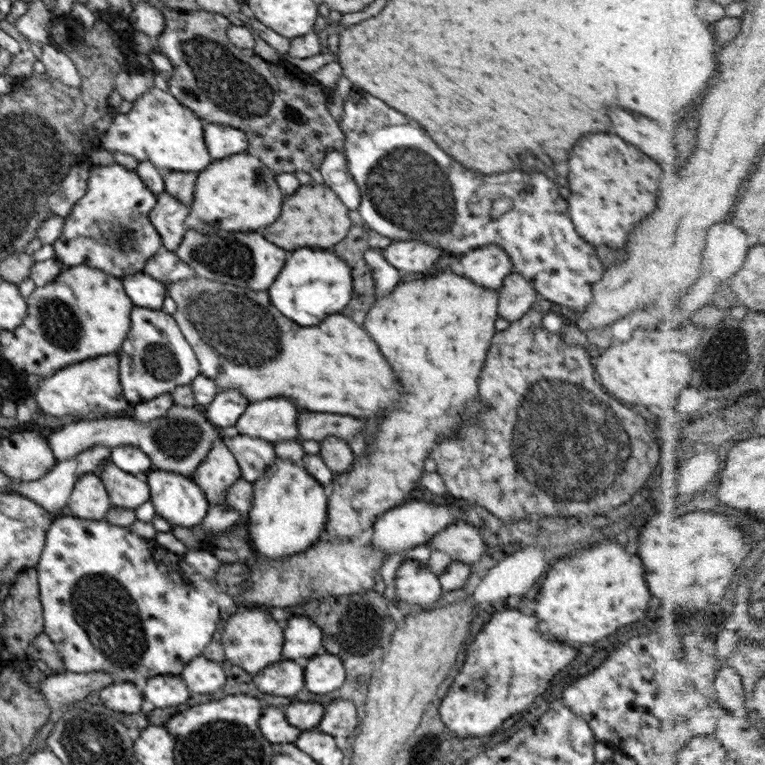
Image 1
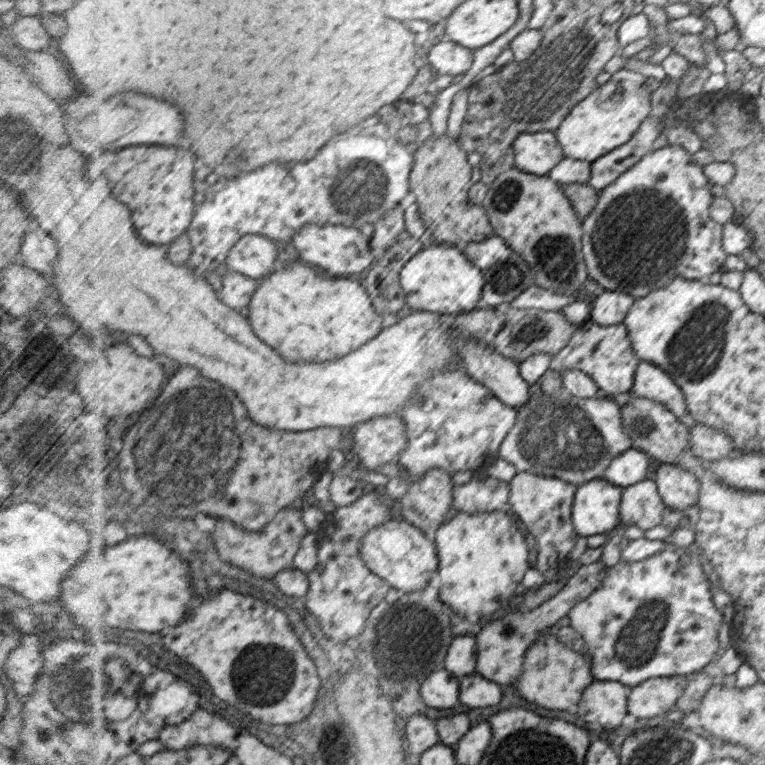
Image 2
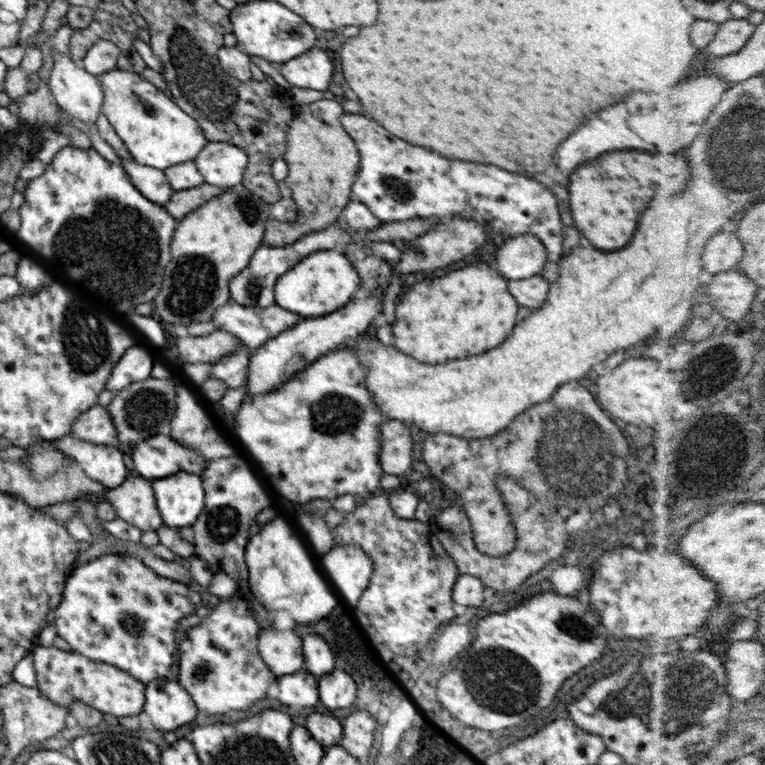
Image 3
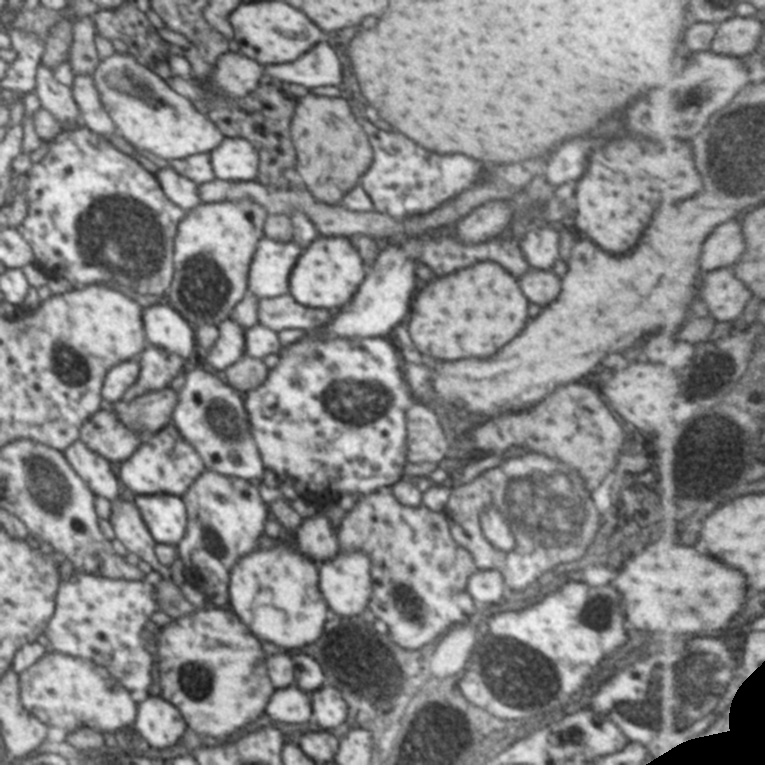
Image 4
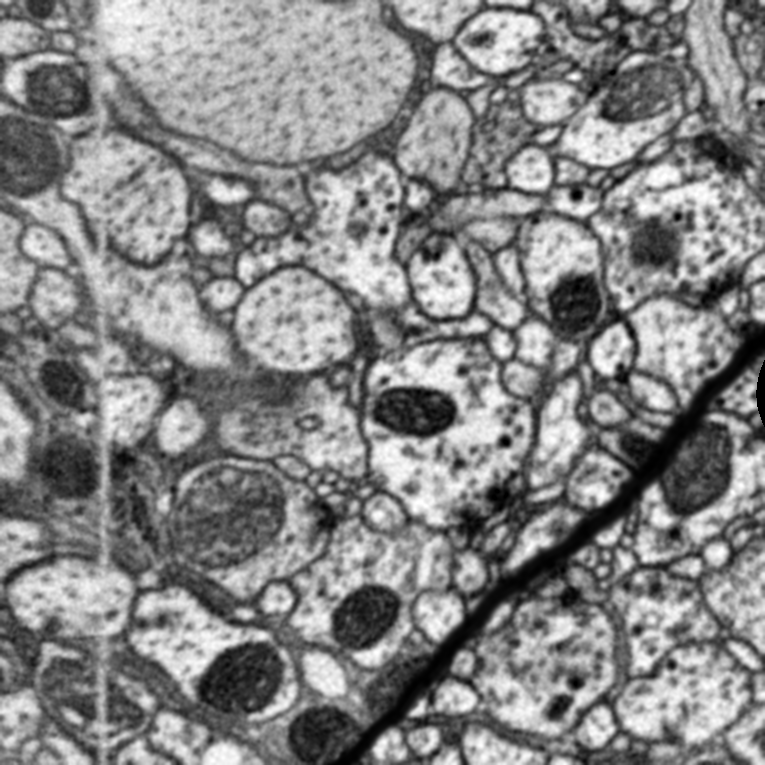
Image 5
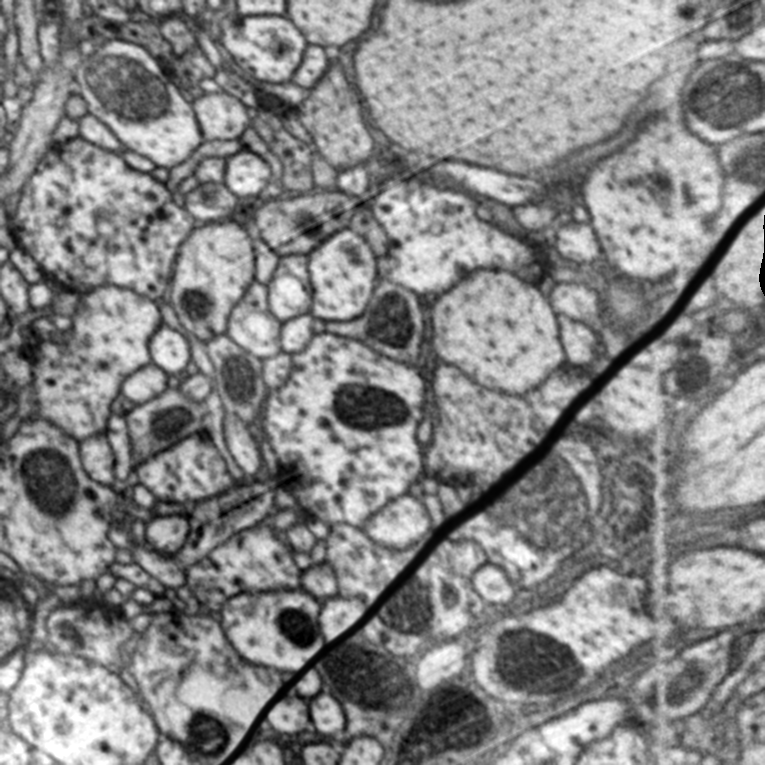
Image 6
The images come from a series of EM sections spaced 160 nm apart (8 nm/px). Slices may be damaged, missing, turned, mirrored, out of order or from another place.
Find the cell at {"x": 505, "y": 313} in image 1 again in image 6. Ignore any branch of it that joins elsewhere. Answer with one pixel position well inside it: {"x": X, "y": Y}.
{"x": 581, "y": 303}

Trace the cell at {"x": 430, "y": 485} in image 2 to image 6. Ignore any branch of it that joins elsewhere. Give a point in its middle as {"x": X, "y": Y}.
{"x": 320, "y": 583}

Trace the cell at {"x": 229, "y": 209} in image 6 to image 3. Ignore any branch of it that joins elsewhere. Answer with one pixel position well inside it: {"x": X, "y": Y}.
{"x": 154, "y": 183}

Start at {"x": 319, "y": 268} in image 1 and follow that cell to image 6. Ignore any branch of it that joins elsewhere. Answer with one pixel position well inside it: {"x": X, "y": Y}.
{"x": 343, "y": 271}

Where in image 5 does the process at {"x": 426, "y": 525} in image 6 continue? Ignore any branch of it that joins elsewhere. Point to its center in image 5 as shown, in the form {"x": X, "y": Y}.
{"x": 382, "y": 512}

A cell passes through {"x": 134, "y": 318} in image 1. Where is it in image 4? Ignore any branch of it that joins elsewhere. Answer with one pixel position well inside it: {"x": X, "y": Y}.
{"x": 158, "y": 368}

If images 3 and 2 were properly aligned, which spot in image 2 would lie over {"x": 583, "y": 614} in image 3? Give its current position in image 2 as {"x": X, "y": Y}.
{"x": 173, "y": 607}

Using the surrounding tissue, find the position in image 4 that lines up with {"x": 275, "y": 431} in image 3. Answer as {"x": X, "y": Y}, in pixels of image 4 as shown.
{"x": 290, "y": 418}

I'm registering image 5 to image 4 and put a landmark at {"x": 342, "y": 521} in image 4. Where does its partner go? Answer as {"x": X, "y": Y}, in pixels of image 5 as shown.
{"x": 438, "y": 535}

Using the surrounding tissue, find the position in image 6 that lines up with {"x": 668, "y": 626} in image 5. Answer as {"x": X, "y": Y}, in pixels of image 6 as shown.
{"x": 95, "y": 639}

